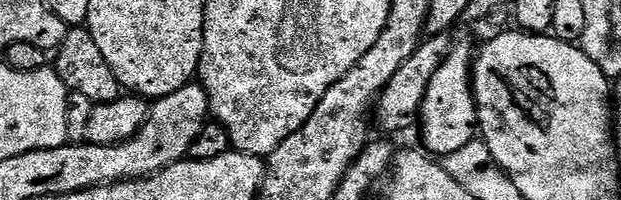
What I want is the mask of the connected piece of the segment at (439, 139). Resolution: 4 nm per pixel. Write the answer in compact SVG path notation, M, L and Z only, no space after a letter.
M455 43L450 50L450 56L440 66L440 70L432 78L428 86L428 94L424 94L422 103L422 115L420 117L420 128L422 124L422 140L425 151L431 157L441 158L448 154L456 154L456 150L467 150L470 143L476 140L476 129L478 128L478 107L474 101L474 82L472 69L476 59L475 49L469 48L466 44Z

